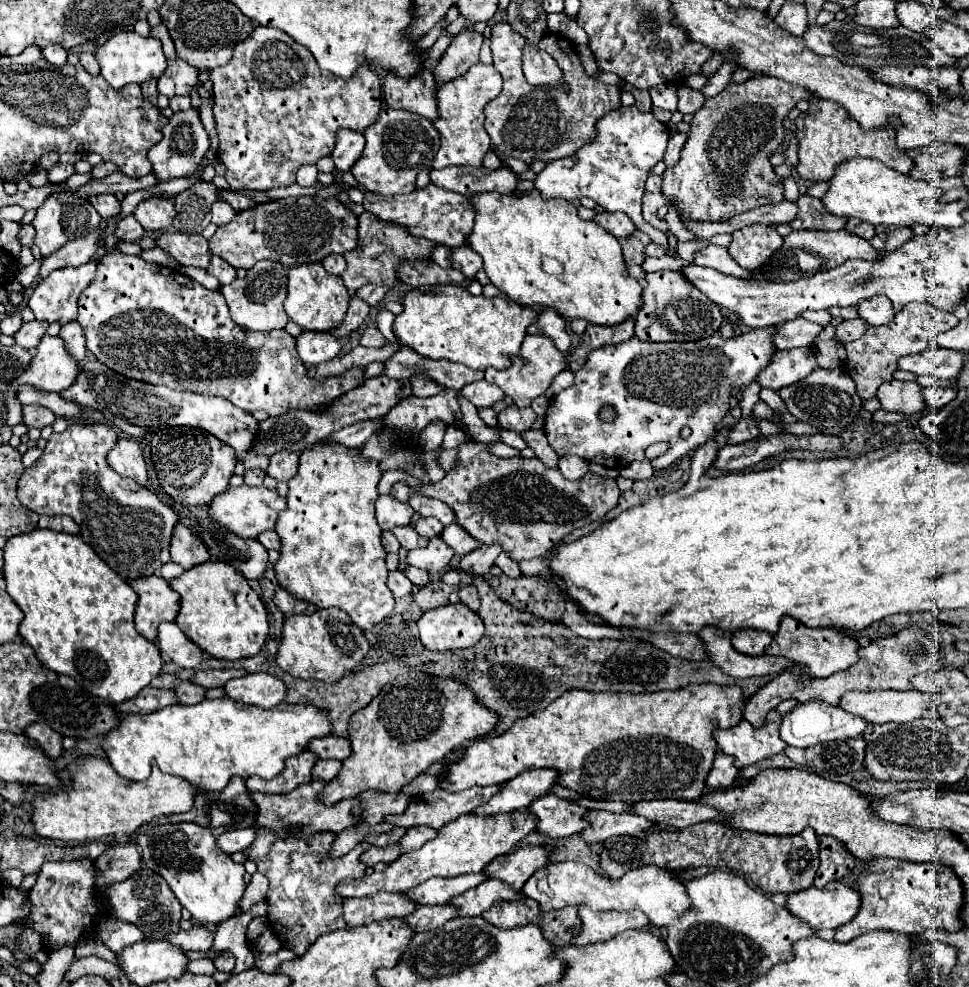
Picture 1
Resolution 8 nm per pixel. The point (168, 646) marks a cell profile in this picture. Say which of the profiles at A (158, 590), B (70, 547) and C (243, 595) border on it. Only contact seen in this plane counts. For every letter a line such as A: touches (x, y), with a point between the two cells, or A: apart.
A: touches (159, 625)
B: touches (158, 647)
C: touches (189, 638)

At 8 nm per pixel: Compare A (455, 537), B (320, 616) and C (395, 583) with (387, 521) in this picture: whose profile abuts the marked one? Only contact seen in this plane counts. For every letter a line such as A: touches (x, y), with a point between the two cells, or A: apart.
A: apart
B: apart
C: apart

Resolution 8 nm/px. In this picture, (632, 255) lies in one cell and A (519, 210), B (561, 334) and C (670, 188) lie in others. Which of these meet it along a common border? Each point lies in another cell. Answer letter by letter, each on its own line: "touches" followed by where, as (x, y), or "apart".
A: touches (625, 263)
B: apart
C: apart

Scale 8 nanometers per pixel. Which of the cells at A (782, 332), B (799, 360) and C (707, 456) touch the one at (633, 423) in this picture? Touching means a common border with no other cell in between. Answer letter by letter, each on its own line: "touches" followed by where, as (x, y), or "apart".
A: touches (771, 338)
B: touches (766, 365)
C: touches (703, 443)

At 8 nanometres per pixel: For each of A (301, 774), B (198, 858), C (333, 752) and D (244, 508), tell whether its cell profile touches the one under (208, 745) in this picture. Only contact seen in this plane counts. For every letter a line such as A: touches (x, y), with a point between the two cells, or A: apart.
A: touches (280, 772)
B: apart
C: touches (318, 737)
D: apart

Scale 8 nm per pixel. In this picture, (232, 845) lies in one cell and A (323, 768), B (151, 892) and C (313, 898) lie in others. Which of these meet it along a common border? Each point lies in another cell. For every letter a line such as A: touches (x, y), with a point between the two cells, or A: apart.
A: apart
B: apart
C: touches (252, 842)

